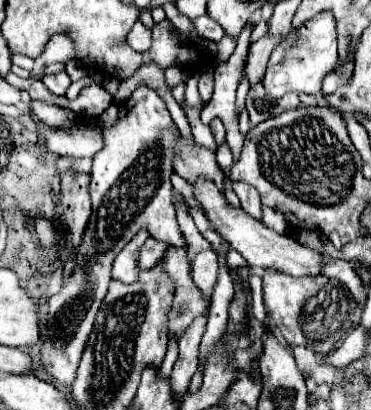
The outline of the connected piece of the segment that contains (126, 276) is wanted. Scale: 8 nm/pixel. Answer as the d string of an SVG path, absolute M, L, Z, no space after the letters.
M132 241L116 255L114 267L112 267L112 279L122 283L138 281L138 251L140 251L140 245Z

